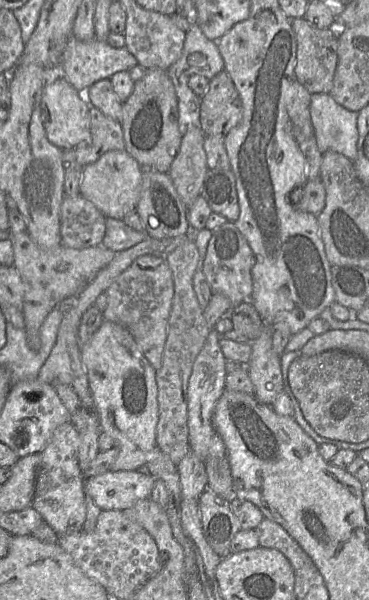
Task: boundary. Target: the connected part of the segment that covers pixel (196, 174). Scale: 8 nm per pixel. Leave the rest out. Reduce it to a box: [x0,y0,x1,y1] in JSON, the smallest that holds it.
[168,126,209,209]

